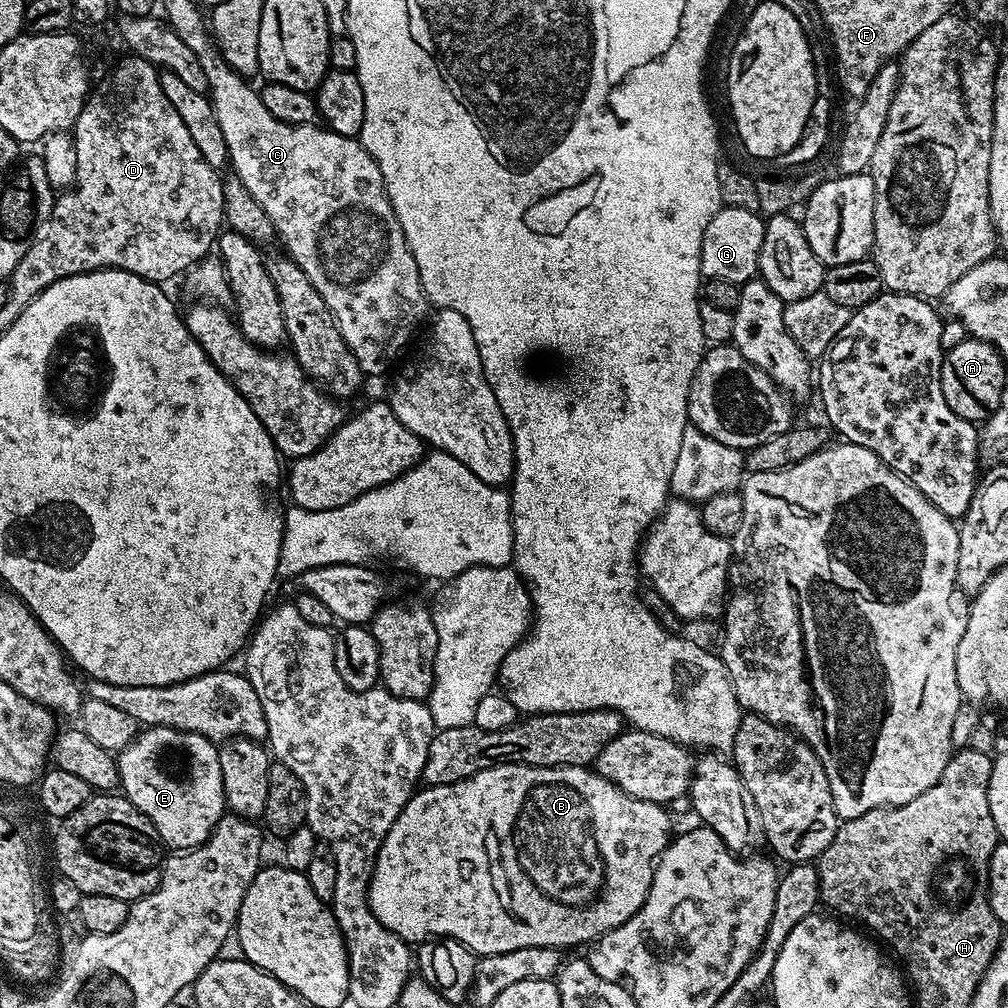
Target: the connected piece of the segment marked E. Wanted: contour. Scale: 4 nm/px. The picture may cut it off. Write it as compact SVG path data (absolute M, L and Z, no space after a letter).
M144 728L136 739L119 753L118 767L119 787L123 795L128 797L128 801L139 812L146 814L146 818L150 818L150 822L158 830L161 841L169 849L187 850L206 843L220 817L225 815L220 749L202 734L183 732L177 728Z

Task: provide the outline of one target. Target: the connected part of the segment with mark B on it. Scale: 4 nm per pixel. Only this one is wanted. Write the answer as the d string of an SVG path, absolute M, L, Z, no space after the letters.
M499 764L453 784L424 786L412 793L378 850L374 874L368 887L370 910L374 910L374 918L378 918L378 922L382 922L386 930L398 934L398 938L409 942L424 940L427 936L458 940L476 953L477 957L506 954L510 950L522 950L526 946L557 950L572 948L575 944L588 946L602 934L625 924L631 916L638 914L638 910L646 902L656 861L668 847L673 835L668 811L665 805L646 802L642 798L626 794L588 766L535 768L525 764Z

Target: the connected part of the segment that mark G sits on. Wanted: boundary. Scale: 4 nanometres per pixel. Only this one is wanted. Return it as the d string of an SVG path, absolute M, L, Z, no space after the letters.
M722 206L718 214L710 218L706 234L702 234L701 273L707 278L722 278L738 285L757 279L765 223L765 217L759 211Z

